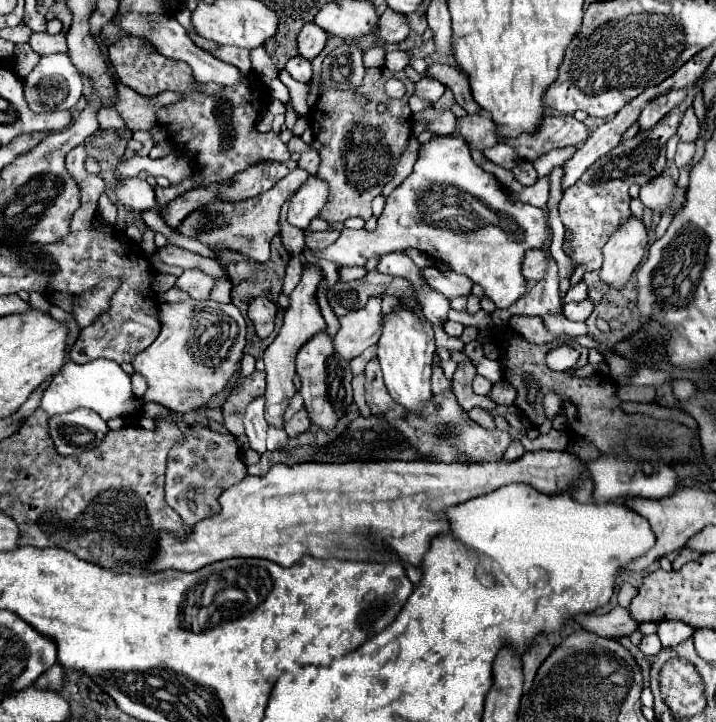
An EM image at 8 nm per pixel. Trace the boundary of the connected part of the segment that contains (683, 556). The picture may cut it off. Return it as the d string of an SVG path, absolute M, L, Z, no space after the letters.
M683 549L681 553L679 553L679 557L673 561L673 569L681 569L685 563L689 563L689 561L697 561L699 559L699 553L697 551L691 551L691 549Z

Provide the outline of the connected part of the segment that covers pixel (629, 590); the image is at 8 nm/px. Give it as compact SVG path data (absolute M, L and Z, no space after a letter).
M623 583L621 589L619 589L619 605L629 609L631 601L633 601L633 595L637 595L637 589L633 585L629 585L629 583Z

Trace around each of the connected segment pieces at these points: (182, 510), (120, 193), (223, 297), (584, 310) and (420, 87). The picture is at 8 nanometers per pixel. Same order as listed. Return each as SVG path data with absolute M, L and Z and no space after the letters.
M187 429L185 441L175 445L169 453L165 499L183 517L185 525L193 527L197 521L217 511L219 495L239 483L245 475L247 467L241 461L241 451L233 435L219 435L211 429Z
M143 179L117 181L115 195L121 201L121 205L125 205L131 213L141 213L141 211L149 211L149 209L157 209L161 215L167 213L167 205L161 205L157 201L153 187Z
M215 279L215 287L211 289L209 297L219 303L229 303L231 301L231 283L227 279Z
M585 299L581 303L565 303L563 311L565 311L565 317L571 321L587 321L587 317L593 311L593 303L591 299Z
M423 77L423 79L419 79L415 83L415 95L421 97L421 99L427 99L429 103L439 101L439 97L443 95L443 91L445 91L445 85L439 83L433 77Z

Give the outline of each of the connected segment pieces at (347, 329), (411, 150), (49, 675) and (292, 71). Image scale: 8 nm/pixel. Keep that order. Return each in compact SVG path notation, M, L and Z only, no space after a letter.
M379 295L369 299L361 311L351 311L339 319L341 327L333 337L335 351L341 359L351 361L359 357L367 347L377 345L381 335L381 299Z
M412 135L409 140L410 144L408 147L397 160L397 163L395 163L395 175L392 181L383 188L381 195L385 198L387 198L413 171L413 166L418 158L418 151L420 148L419 141L413 136L414 135Z
M55 663L49 671L45 671L45 675L41 675L41 677L37 679L35 685L37 685L37 687L51 689L51 691L61 691L63 683L65 683L65 669L63 669L63 665Z
M301 55L291 57L291 59L287 61L285 69L289 71L289 75L291 75L295 81L301 81L301 83L309 83L309 81L311 81L311 75L313 75L313 71L311 71L311 61L305 59L305 57L301 57Z

